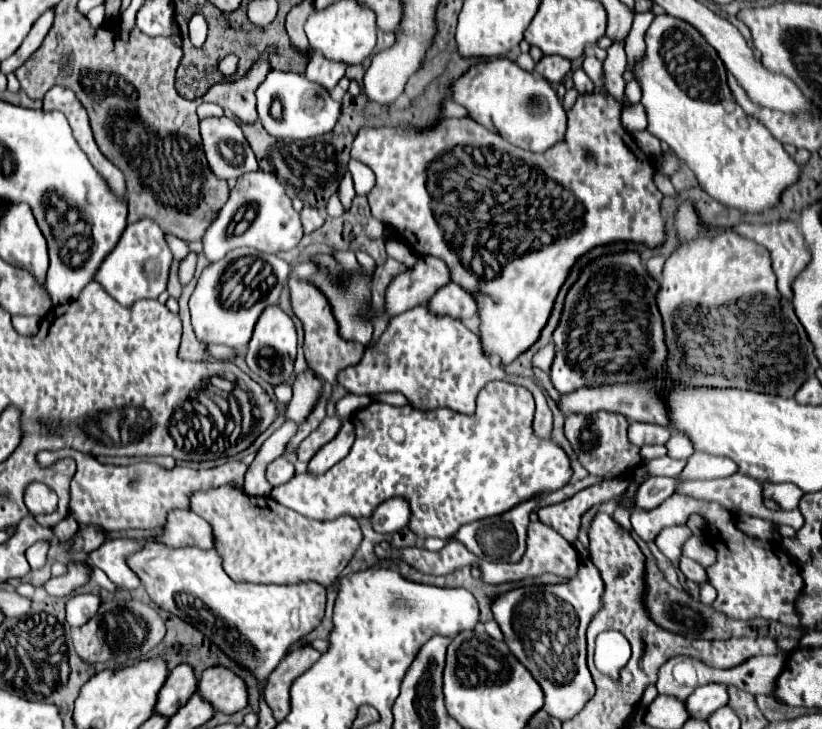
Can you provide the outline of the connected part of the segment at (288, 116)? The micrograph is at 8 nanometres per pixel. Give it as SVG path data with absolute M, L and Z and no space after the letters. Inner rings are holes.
M272 70L268 72L266 80L256 90L258 98L258 118L266 132L282 142L294 142L294 140L308 140L322 134L328 134L340 114L340 102L332 100L328 90L322 86L314 86L314 82L308 82L306 76L294 74L294 72L280 72ZM280 102L280 114L270 114L272 104ZM308 112L308 116L306 116ZM308 118L308 120L306 120Z

